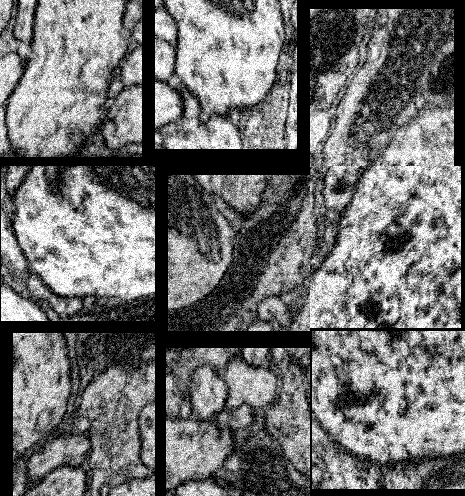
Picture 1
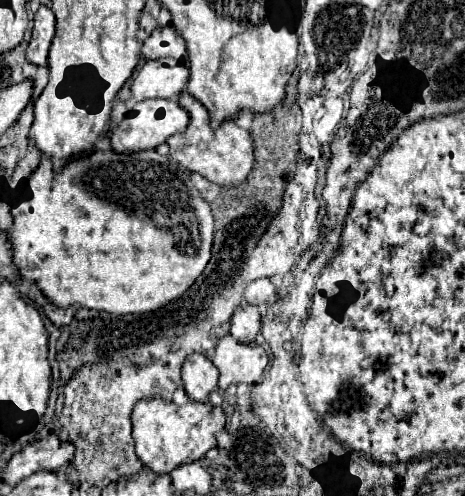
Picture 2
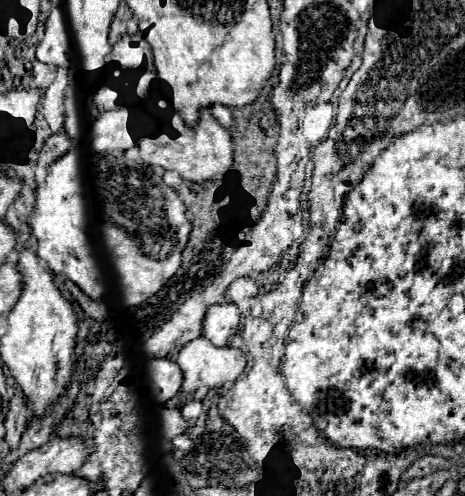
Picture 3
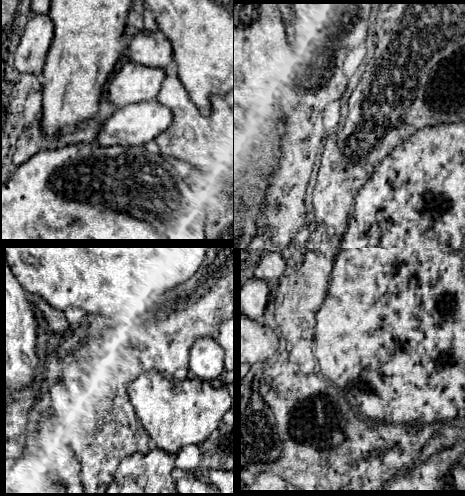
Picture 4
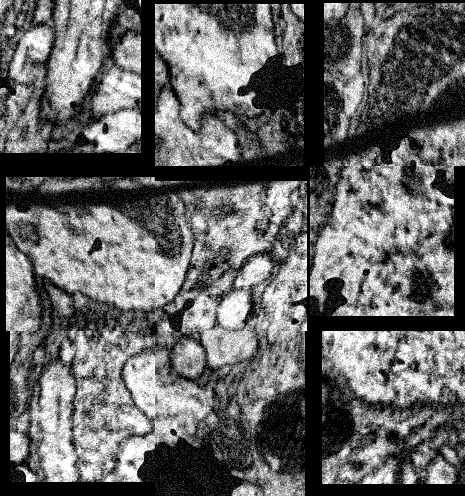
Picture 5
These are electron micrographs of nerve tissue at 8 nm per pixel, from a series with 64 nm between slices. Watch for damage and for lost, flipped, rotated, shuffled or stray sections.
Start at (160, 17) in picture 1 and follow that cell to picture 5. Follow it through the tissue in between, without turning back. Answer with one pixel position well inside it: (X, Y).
(135, 51)

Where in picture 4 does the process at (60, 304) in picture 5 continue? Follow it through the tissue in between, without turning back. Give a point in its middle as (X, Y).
(56, 321)

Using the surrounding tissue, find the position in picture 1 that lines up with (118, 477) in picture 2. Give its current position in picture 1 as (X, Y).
(122, 476)

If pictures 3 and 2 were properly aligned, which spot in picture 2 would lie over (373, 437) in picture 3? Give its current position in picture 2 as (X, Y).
(387, 434)

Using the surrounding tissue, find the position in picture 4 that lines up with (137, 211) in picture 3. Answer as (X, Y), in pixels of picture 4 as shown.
(160, 206)

